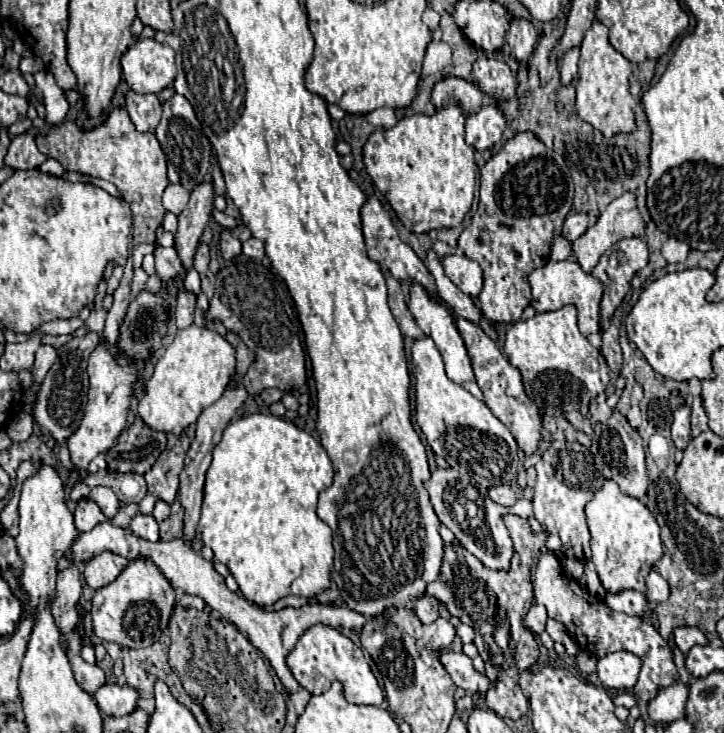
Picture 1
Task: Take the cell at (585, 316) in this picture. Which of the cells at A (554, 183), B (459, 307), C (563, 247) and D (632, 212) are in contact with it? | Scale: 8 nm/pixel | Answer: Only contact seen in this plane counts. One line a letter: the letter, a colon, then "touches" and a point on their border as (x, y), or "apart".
A: touches (529, 282)
B: apart
C: touches (559, 260)
D: touches (581, 265)

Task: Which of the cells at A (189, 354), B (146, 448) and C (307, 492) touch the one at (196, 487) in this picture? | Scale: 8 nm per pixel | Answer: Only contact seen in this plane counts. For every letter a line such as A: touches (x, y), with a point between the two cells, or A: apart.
A: touches (212, 403)
B: apart
C: touches (207, 470)

